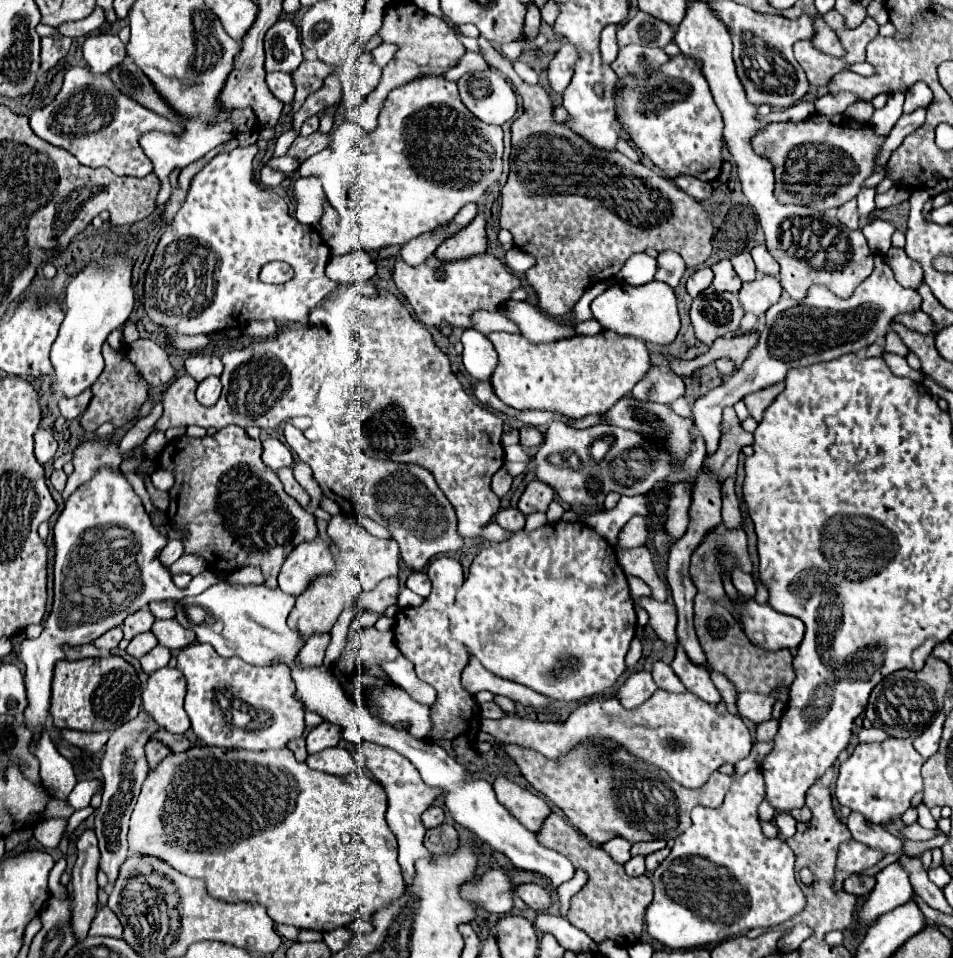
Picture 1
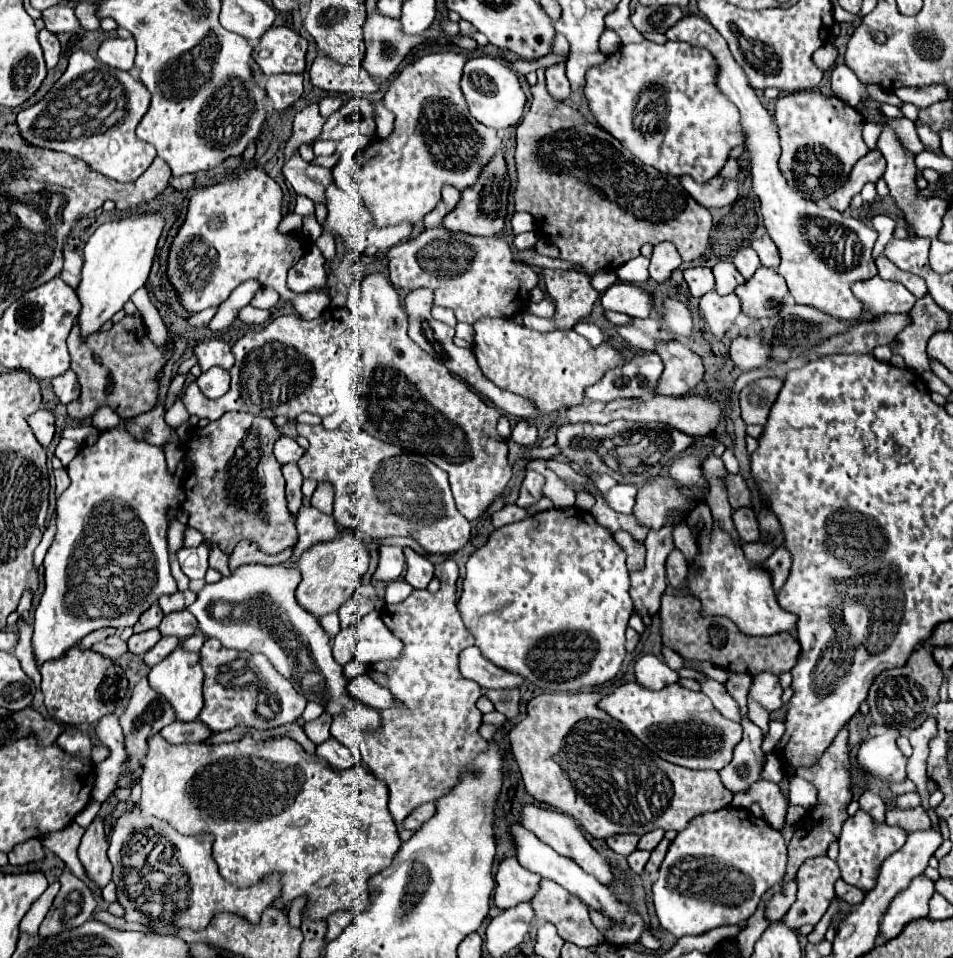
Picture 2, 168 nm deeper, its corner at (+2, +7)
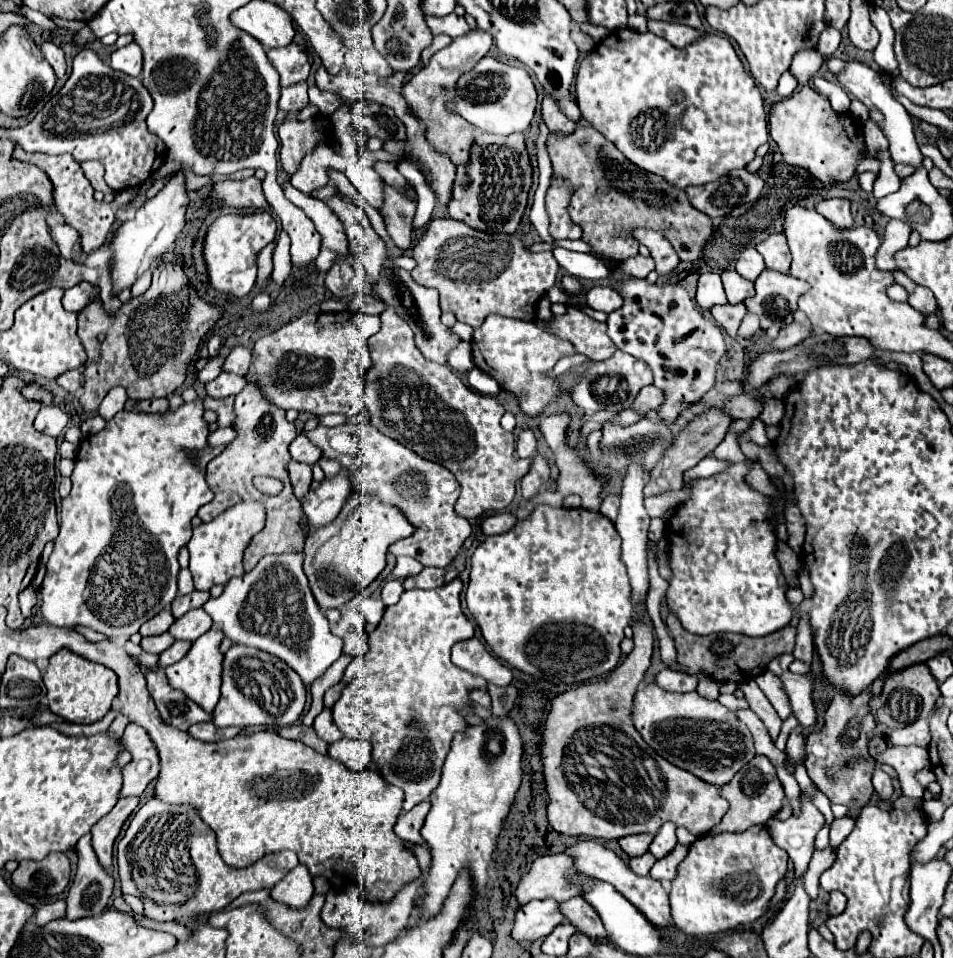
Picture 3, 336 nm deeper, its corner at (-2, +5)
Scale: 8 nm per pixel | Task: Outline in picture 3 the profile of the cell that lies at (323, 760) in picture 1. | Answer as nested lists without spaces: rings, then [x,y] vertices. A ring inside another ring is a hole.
[[[344,737],[328,747],[328,755],[344,763],[352,771],[364,771],[372,763],[370,751],[372,751],[370,743],[366,743],[364,739],[350,739],[350,737]]]

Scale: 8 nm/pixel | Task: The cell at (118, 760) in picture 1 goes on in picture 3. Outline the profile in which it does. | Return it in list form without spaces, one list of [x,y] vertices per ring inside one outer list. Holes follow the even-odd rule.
[[[158,667],[156,671],[148,671],[146,681],[148,681],[148,691],[156,703],[156,709],[160,713],[168,715],[168,719],[166,719],[168,725],[188,731],[188,727],[194,723],[212,721],[212,713],[202,711],[202,707],[198,707],[182,691],[170,687],[166,683],[166,673],[162,667]]]

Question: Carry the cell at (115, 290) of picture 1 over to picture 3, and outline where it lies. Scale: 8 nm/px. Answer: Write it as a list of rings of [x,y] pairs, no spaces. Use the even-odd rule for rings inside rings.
[[[178,171],[176,175],[172,175],[164,183],[164,187],[152,199],[148,199],[136,211],[134,219],[120,225],[120,229],[112,237],[112,283],[114,283],[114,295],[118,291],[126,289],[126,287],[132,287],[134,281],[146,269],[152,269],[156,259],[174,245],[176,237],[184,229],[184,213],[186,213],[188,203],[190,203],[190,199],[188,199],[184,175]]]

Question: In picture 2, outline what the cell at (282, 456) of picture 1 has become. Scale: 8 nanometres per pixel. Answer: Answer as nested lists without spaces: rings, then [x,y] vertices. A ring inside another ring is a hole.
[[[282,435],[276,443],[274,443],[274,457],[278,459],[278,463],[290,463],[290,461],[298,461],[302,457],[304,449],[292,439]]]

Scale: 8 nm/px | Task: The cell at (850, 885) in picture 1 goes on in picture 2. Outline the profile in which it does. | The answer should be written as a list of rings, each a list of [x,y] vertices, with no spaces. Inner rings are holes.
[[[838,879],[836,881],[836,895],[840,899],[848,901],[850,905],[858,905],[862,901],[862,897],[864,897],[864,891],[858,889],[858,887],[854,887],[854,885],[846,885],[846,881]]]

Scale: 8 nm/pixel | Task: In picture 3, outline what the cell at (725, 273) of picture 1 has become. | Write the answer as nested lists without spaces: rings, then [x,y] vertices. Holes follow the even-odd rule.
[[[722,271],[722,283],[724,283],[726,295],[728,295],[728,303],[732,303],[732,305],[742,303],[744,299],[748,299],[756,293],[754,283],[746,281],[736,271]]]

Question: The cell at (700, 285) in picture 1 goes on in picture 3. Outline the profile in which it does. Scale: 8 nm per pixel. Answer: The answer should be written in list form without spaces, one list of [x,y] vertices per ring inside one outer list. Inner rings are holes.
[[[704,273],[704,275],[700,275],[696,301],[698,301],[698,305],[702,309],[710,309],[714,305],[726,305],[728,303],[718,273]]]

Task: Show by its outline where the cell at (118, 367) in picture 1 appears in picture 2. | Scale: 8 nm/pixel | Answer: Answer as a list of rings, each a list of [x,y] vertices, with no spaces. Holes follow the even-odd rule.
[[[140,315],[124,317],[120,323],[114,323],[110,331],[94,333],[88,339],[80,337],[80,331],[72,327],[68,335],[68,351],[70,351],[70,369],[76,373],[82,393],[78,401],[72,401],[68,405],[68,415],[72,419],[90,419],[100,407],[110,407],[118,413],[120,419],[130,419],[140,413],[150,411],[156,405],[156,373],[164,365],[164,361],[172,353],[172,343],[168,345],[168,351],[158,349],[146,335],[144,323]],[[108,373],[114,377],[114,389],[110,395],[104,393],[108,381]]]

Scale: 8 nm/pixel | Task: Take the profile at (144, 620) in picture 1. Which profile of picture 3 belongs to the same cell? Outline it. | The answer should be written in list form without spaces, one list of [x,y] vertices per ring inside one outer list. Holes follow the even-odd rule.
[[[160,611],[156,617],[152,617],[150,621],[146,621],[142,627],[140,627],[140,635],[142,637],[148,637],[148,635],[162,635],[170,629],[170,625],[174,623],[174,617],[172,613],[168,611]]]

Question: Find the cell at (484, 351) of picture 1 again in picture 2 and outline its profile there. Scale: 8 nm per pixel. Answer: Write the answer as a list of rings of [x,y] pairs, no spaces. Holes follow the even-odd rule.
[[[458,323],[458,325],[456,325],[456,337],[468,341],[468,343],[470,343],[470,349],[474,347],[474,329],[472,329],[470,325],[466,325],[466,323]]]

